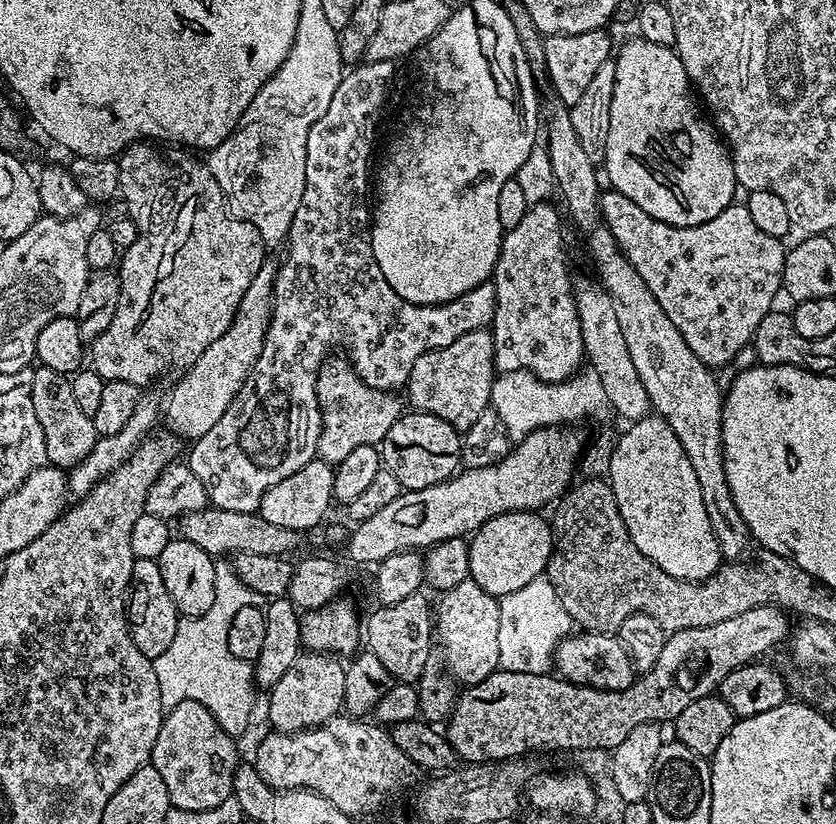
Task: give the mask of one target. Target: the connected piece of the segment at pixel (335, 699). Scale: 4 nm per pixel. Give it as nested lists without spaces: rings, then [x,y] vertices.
[[[305,651],[267,693],[268,720],[278,732],[305,732],[341,715],[346,690],[345,665],[327,652]]]

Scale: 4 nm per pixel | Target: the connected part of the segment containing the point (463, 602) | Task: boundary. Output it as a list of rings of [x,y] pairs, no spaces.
[[[473,580],[458,582],[458,586],[451,588],[449,592],[439,597],[440,605],[434,608],[434,632],[438,637],[438,644],[444,647],[442,659],[448,675],[461,685],[477,684],[490,674],[494,674],[500,668],[498,662],[498,614],[500,613],[500,601],[497,597],[486,594],[482,586],[478,586]]]

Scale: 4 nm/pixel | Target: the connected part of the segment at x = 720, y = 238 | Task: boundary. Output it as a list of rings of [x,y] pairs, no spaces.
[[[615,190],[605,191],[601,195],[600,210],[618,246],[628,256],[634,270],[642,274],[642,282],[650,286],[650,294],[658,298],[658,306],[666,310],[666,318],[678,326],[678,334],[686,338],[686,346],[694,350],[703,364],[713,370],[720,370],[723,364],[728,364],[735,358],[736,352],[753,343],[758,324],[773,310],[776,295],[781,295],[786,248],[785,245],[780,245],[783,244],[781,237],[758,230],[754,218],[750,218],[747,206],[734,202],[722,210],[722,214],[710,218],[710,222],[693,228],[679,228],[662,222],[646,214],[638,202],[630,202],[626,194]]]

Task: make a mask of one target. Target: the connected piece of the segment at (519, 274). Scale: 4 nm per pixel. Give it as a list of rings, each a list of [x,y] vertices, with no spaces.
[[[552,202],[531,205],[526,218],[505,231],[504,239],[500,241],[494,283],[496,309],[490,331],[494,338],[497,373],[532,372],[548,384],[560,384],[575,376],[585,363],[586,353],[574,299],[574,280],[568,277],[568,264],[564,261],[564,228]]]

